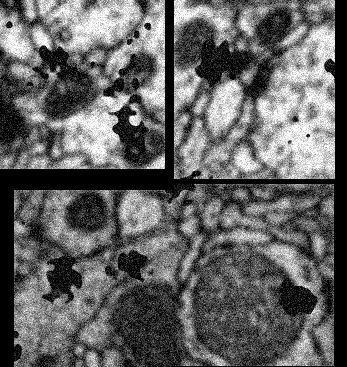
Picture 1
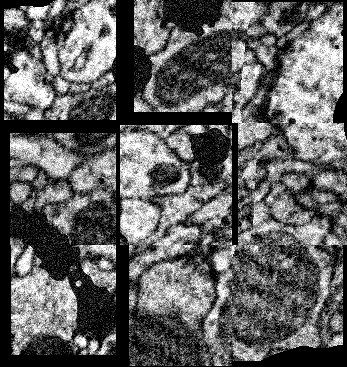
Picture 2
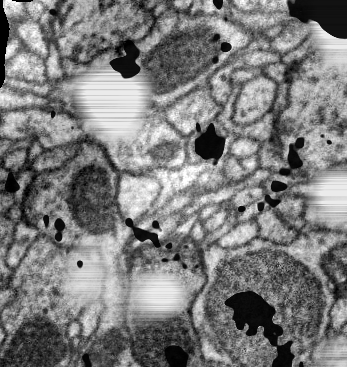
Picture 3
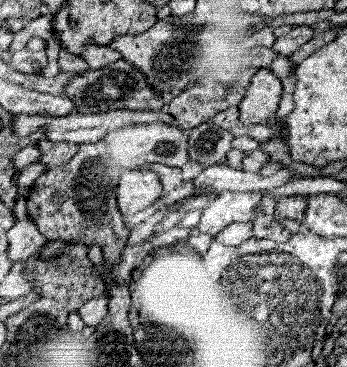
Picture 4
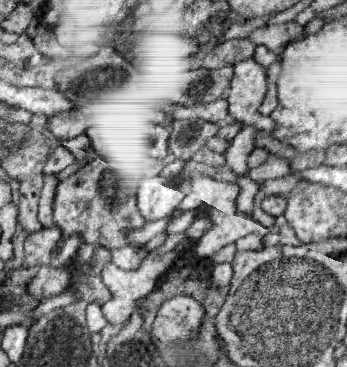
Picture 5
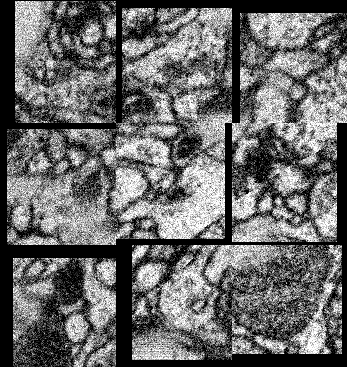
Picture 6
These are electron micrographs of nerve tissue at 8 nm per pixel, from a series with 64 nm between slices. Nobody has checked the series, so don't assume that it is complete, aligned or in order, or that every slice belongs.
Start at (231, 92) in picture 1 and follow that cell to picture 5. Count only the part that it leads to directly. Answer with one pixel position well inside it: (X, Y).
(249, 87)

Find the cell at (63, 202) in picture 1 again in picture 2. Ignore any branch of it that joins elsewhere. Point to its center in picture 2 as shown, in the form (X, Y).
(85, 235)

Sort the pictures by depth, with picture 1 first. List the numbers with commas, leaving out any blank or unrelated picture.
1, 2, 3, 4, 5, 6

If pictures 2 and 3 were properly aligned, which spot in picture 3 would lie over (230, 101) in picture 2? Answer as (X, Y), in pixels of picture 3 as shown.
(213, 93)

